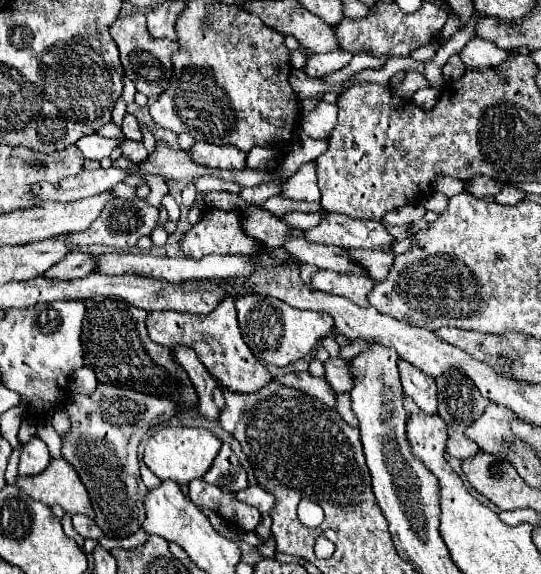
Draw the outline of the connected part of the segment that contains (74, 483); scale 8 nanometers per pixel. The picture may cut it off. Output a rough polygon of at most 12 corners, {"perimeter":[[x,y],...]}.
{"perimeter":[[51,460],[17,486],[45,506],[95,516],[87,488],[67,460]]}

